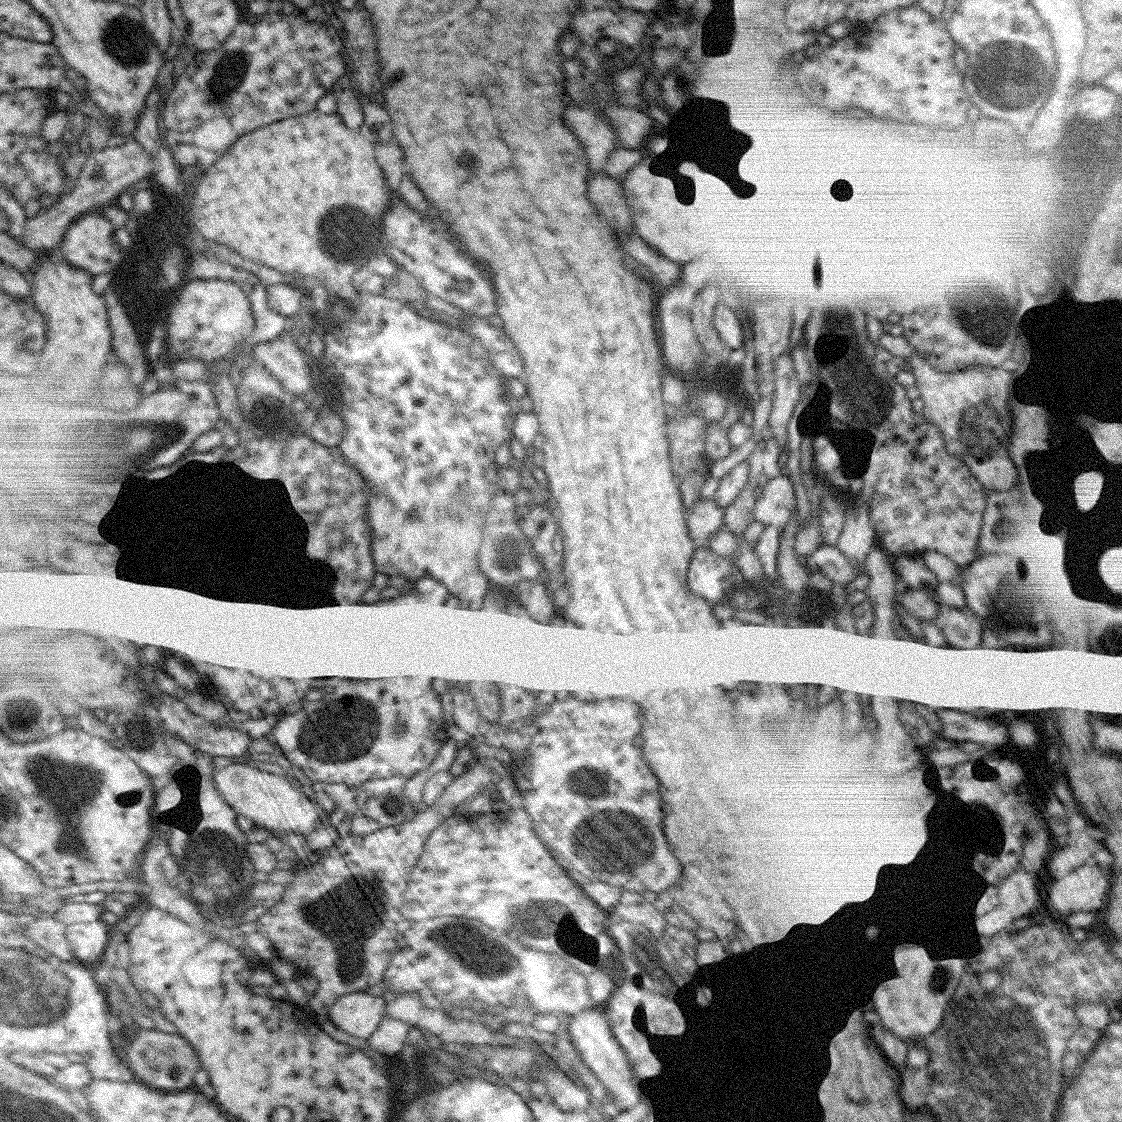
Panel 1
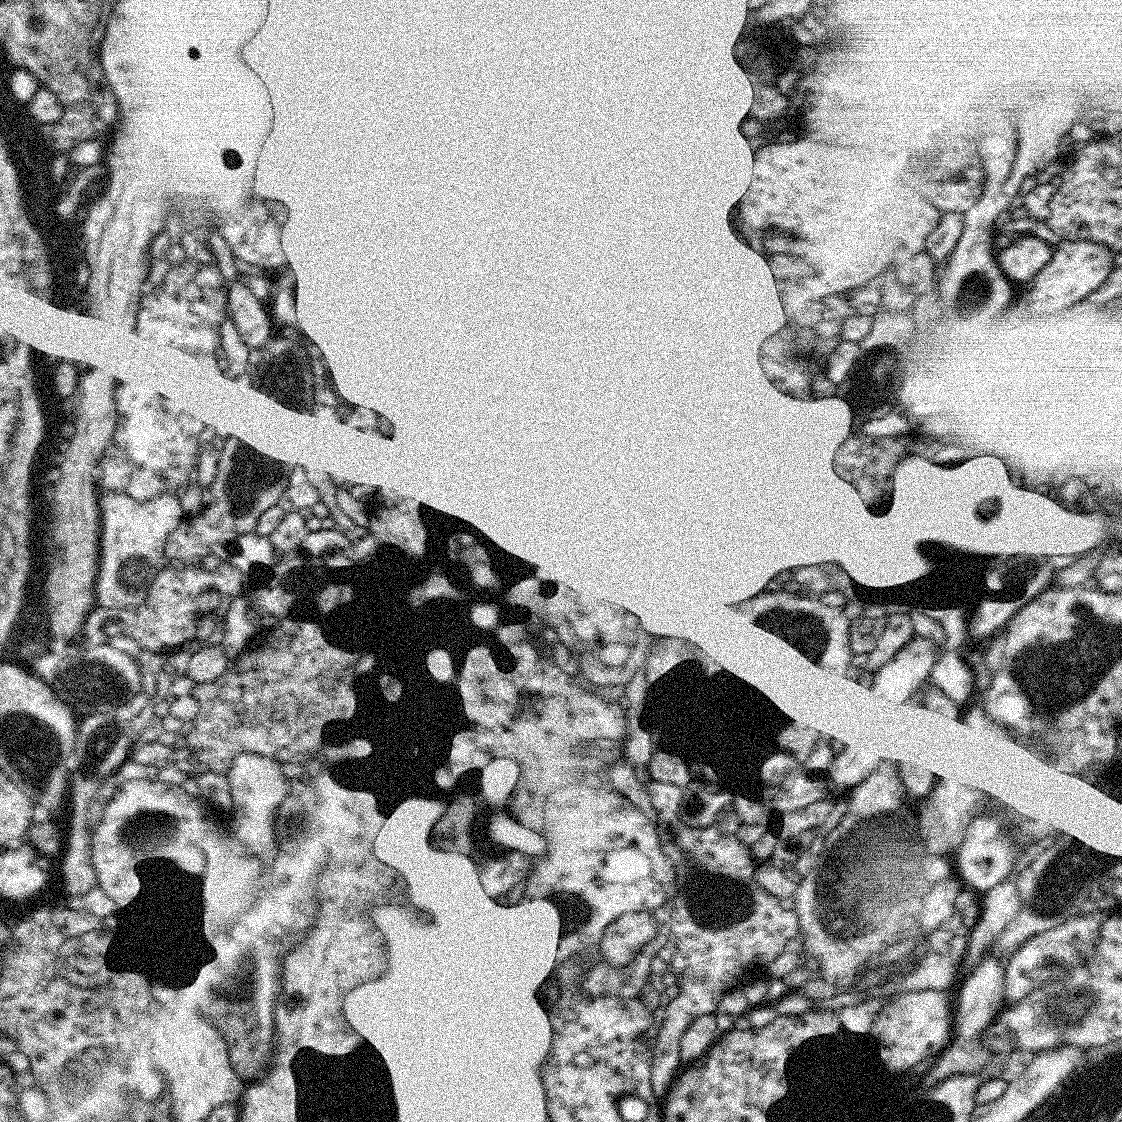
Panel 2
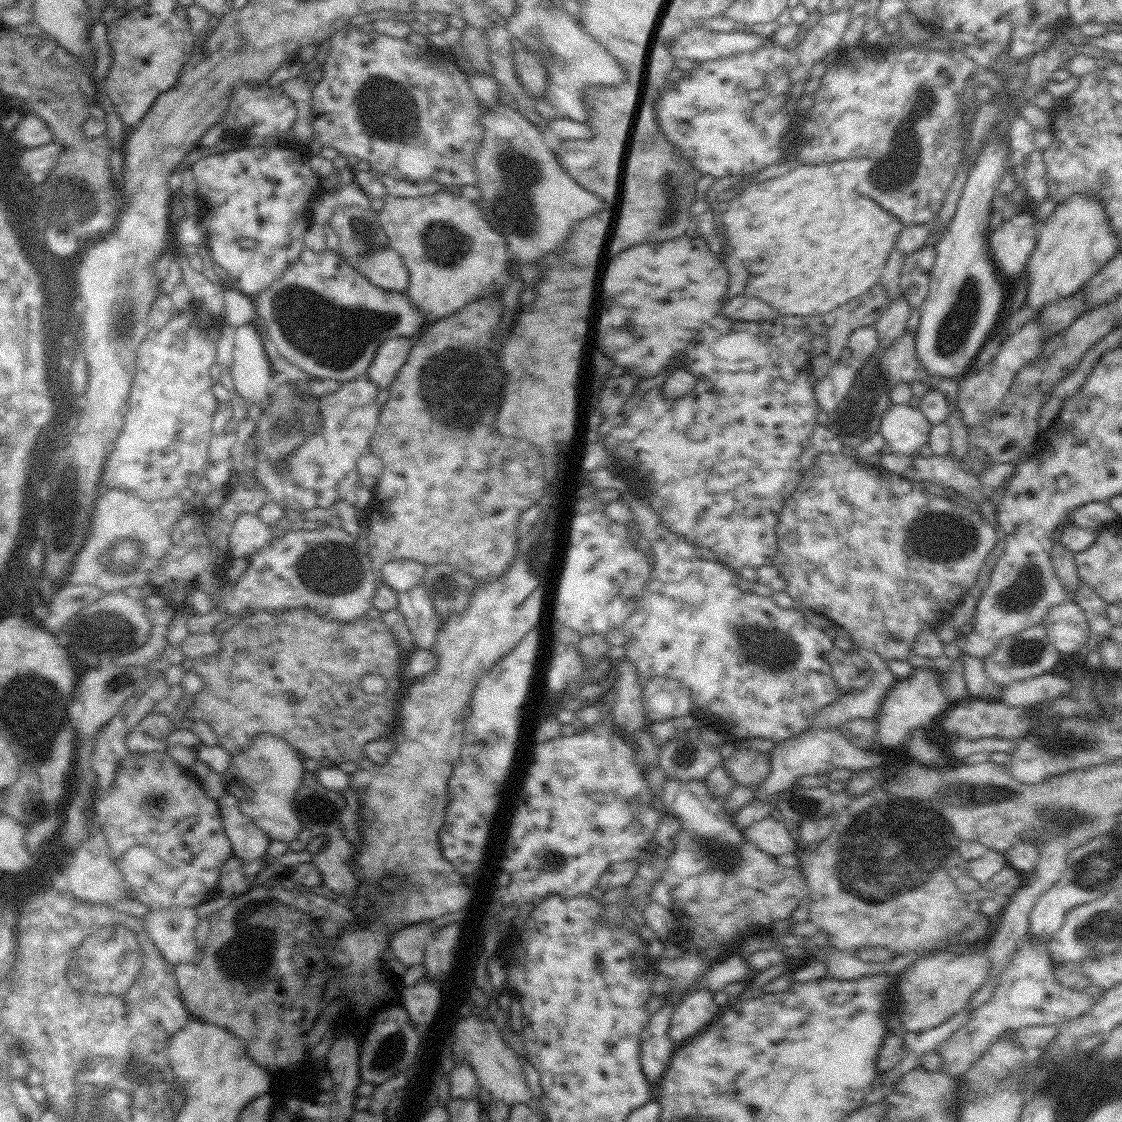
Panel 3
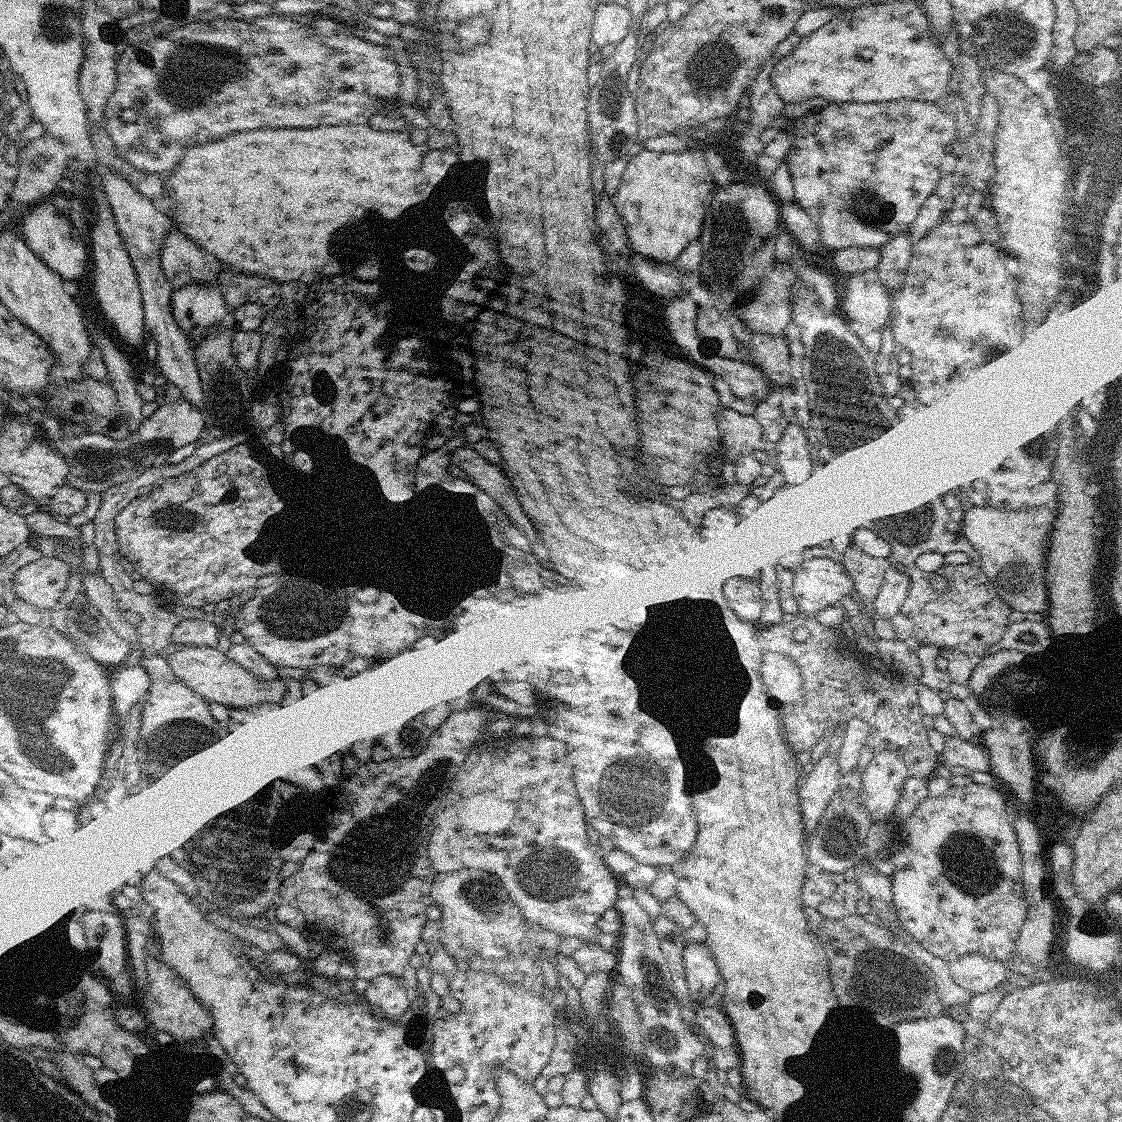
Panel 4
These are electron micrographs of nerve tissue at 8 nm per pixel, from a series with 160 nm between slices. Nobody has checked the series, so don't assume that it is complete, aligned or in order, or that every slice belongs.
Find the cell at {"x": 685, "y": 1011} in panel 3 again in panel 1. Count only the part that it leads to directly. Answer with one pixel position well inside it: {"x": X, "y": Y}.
{"x": 359, "y": 1014}

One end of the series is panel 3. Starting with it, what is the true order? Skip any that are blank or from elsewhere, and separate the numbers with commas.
3, 2, 4, 1

